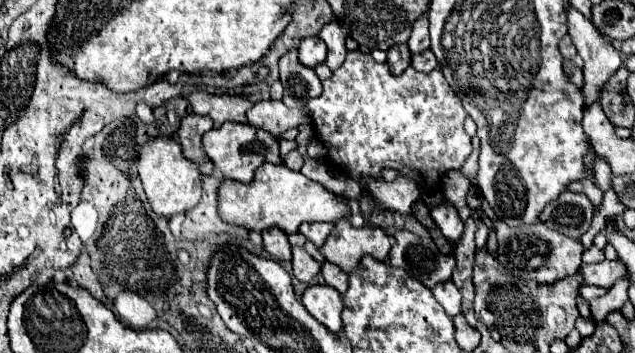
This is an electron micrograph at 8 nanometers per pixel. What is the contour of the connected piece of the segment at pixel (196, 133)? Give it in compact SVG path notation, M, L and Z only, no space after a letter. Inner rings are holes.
M189 113L181 119L181 127L177 131L177 139L183 147L183 155L197 163L199 171L203 175L211 175L213 173L213 161L207 159L203 147L201 147L201 137L205 131L213 129L213 121L209 117L201 117L195 113Z

